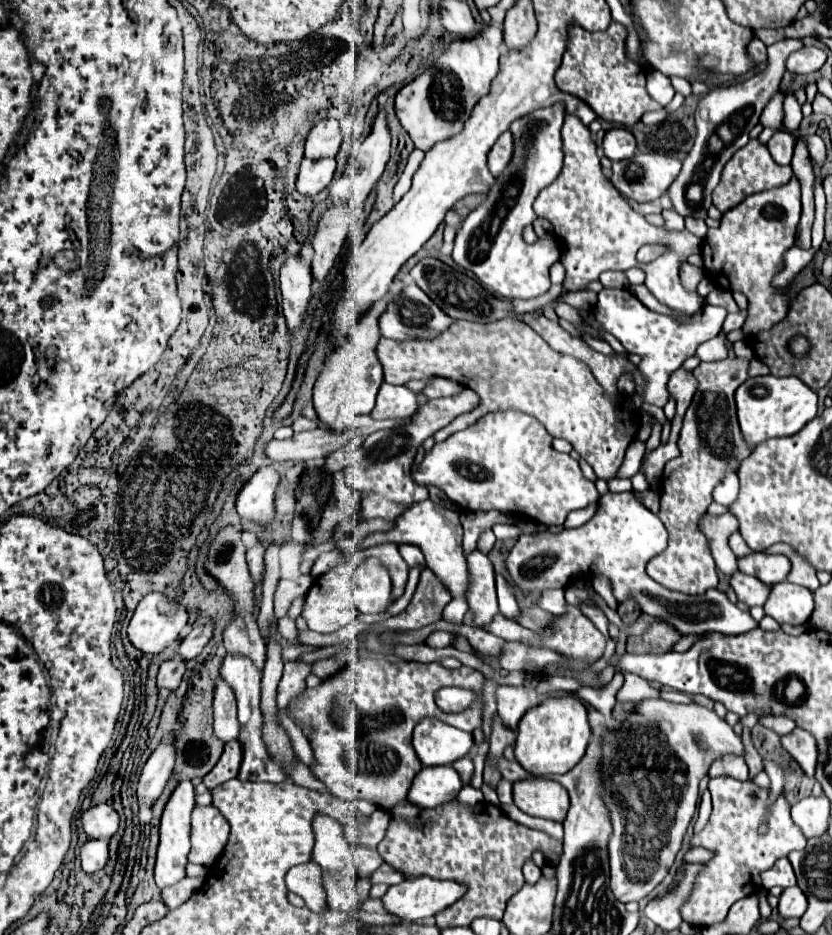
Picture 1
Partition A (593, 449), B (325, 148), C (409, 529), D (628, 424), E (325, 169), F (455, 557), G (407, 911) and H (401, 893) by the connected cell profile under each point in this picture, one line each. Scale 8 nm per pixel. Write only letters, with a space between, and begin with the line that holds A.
A D
B
C F
E
G H

